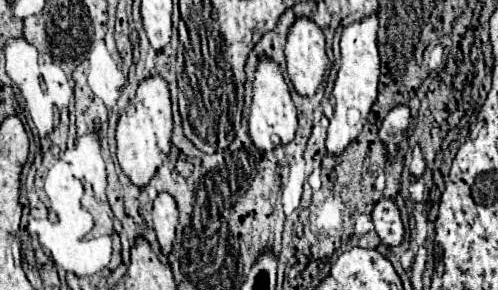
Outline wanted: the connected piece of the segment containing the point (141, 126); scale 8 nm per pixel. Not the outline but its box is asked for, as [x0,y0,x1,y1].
[116,77,172,187]

